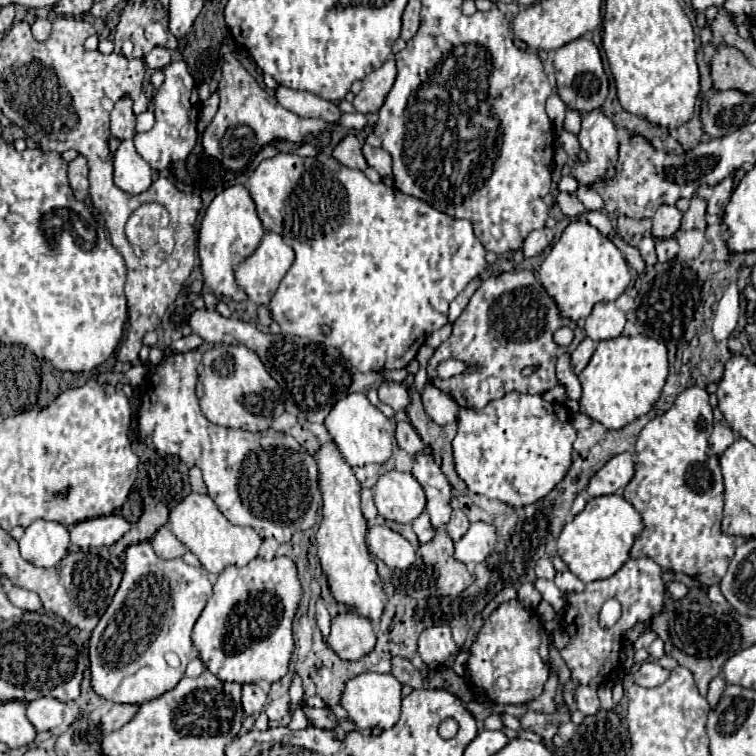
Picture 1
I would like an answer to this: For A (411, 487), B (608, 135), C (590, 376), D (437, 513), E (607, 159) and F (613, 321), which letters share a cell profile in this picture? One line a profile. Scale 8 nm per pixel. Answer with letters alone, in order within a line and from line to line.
A
B E
C
D
F

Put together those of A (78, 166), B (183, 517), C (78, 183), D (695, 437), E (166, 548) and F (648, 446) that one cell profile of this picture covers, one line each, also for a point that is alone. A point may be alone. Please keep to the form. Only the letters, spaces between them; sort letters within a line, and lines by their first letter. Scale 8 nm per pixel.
A C
B
D F
E

